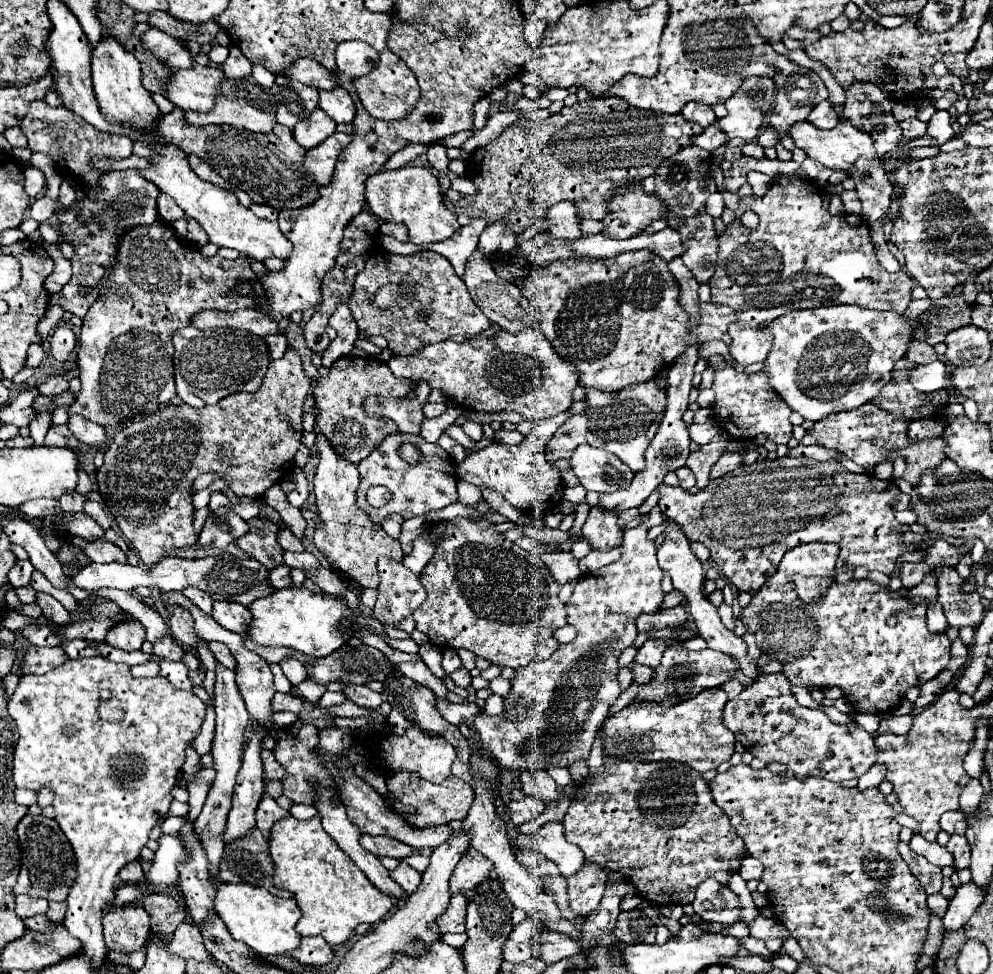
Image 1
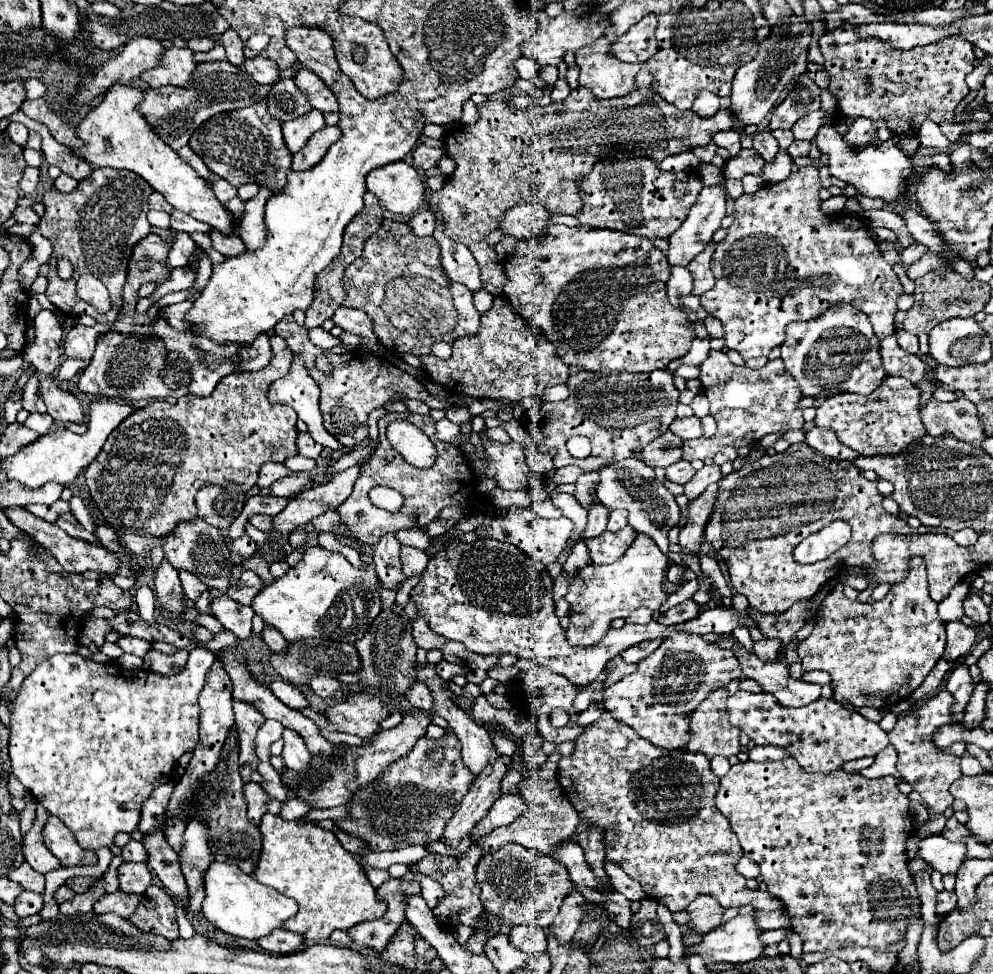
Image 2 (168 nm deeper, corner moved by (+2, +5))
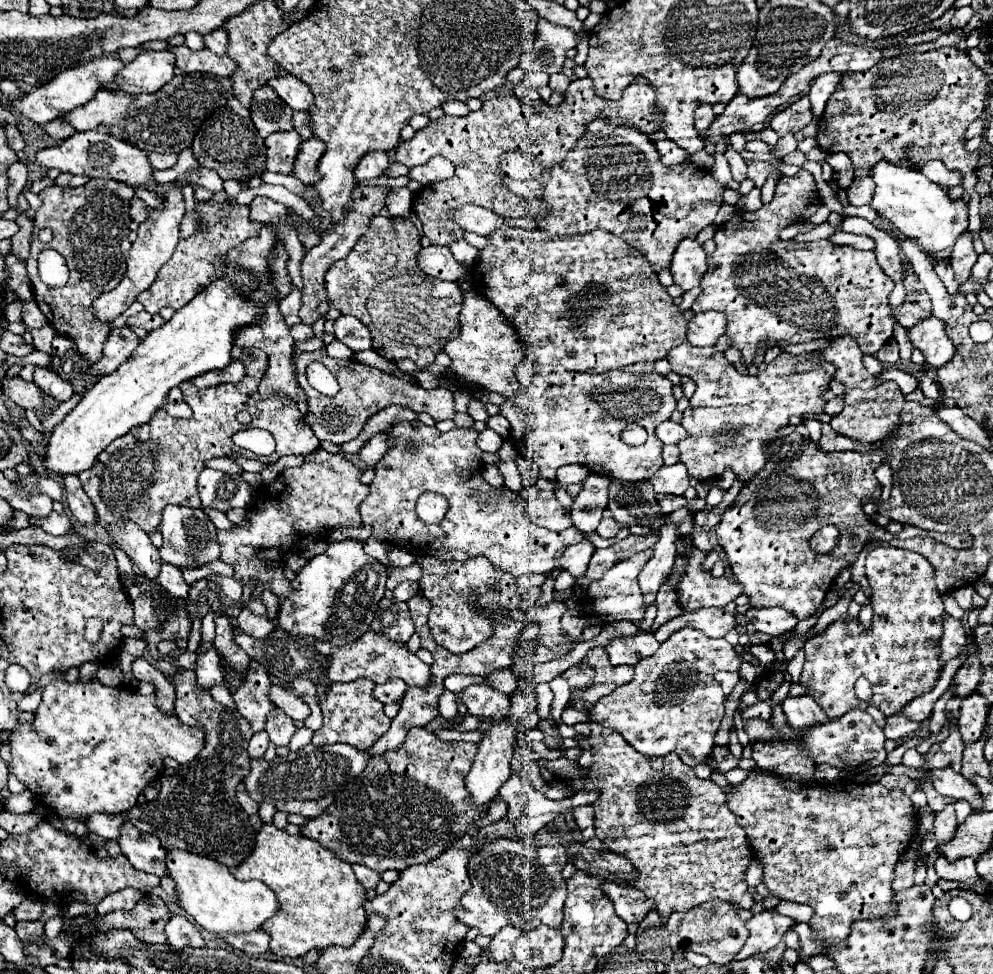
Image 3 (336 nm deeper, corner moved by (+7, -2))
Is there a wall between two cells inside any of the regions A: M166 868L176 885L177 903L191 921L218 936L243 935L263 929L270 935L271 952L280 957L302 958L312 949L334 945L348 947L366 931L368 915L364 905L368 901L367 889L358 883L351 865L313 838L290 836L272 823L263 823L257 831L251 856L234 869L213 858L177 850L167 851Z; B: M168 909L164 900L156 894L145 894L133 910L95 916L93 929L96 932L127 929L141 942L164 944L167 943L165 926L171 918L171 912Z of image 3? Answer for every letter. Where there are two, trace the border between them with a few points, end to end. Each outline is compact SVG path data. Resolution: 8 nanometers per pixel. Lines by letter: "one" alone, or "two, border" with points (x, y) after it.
A: two, border (231, 869), (241, 880), (259, 879), (276, 896), (277, 910), (263, 928)
B: one

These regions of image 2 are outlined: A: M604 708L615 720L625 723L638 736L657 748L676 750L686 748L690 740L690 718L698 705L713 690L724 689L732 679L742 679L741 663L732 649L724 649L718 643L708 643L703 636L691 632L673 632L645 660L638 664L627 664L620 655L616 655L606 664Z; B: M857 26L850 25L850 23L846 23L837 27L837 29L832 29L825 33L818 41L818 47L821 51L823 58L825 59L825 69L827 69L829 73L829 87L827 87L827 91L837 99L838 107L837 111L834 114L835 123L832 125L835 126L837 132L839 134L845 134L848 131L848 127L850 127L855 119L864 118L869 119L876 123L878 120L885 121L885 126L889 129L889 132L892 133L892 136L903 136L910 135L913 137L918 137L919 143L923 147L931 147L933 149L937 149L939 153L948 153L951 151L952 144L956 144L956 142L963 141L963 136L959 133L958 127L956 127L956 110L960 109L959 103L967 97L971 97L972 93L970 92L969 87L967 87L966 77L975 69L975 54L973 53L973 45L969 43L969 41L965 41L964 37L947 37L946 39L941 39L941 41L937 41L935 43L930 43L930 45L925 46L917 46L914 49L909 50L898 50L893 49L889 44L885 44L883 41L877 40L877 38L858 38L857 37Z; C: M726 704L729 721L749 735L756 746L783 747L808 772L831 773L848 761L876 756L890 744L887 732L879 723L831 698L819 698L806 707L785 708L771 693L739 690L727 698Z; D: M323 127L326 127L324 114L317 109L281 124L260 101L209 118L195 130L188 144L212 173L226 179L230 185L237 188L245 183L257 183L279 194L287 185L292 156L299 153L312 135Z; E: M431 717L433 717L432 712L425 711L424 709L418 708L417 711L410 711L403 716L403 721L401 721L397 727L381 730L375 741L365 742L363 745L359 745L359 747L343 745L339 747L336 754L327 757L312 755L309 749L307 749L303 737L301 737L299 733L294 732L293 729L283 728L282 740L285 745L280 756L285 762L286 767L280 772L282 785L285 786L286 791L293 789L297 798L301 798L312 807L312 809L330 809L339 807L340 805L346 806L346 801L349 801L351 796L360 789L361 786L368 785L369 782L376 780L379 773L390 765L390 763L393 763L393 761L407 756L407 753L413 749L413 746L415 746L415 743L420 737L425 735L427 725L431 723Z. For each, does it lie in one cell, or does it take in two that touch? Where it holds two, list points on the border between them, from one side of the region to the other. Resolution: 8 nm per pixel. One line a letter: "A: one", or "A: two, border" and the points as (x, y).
A: two, border (637, 664), (632, 672), (625, 674), (605, 688)
B: two, border (916, 136), (920, 125), (928, 119), (932, 120), (952, 143)
C: one
D: two, border (281, 124), (280, 129), (284, 145), (291, 156)
E: two, border (312, 755), (308, 760), (307, 769), (301, 773), (288, 766), (286, 767)

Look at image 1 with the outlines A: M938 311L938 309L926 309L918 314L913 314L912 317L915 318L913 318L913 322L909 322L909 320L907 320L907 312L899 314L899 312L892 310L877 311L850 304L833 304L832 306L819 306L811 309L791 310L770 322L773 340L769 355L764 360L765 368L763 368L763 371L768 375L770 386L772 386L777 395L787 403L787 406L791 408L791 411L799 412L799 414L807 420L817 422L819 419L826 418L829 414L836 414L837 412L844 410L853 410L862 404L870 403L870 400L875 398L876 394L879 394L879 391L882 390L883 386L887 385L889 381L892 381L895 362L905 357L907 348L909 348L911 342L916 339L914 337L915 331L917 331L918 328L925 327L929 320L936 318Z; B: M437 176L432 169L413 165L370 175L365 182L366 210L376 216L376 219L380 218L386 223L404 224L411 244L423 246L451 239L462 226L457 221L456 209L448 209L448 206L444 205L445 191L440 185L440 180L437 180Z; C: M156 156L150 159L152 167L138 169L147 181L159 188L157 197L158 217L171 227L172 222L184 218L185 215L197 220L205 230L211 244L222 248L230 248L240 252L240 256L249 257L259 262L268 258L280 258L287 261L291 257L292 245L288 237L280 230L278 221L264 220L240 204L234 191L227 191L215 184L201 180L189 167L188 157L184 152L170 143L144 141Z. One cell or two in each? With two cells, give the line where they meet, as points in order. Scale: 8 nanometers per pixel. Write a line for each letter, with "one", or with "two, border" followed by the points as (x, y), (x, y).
A: one
B: one
C: two, border (160, 193), (165, 192), (186, 214)

